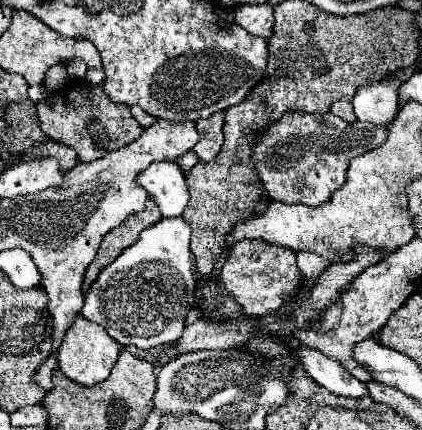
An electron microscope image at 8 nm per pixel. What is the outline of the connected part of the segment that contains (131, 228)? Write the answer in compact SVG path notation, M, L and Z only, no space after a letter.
M149 199L141 213L131 215L129 219L125 219L123 225L109 231L109 235L105 235L105 239L101 241L97 257L87 267L87 275L83 281L83 293L93 285L93 279L97 279L97 275L109 263L113 263L113 259L117 259L117 255L121 255L127 247L131 247L139 239L141 231L153 227L157 221L161 221L161 213L159 213L157 205L153 203L153 199Z

